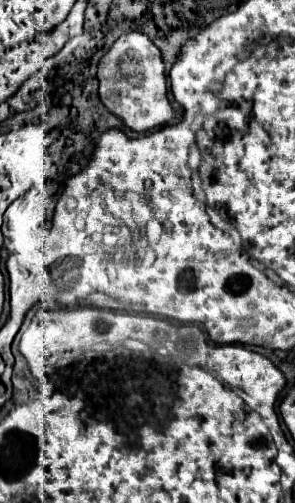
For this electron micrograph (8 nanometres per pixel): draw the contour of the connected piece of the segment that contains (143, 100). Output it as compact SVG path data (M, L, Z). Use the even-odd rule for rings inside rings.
M130 32L112 44L98 64L98 82L98 96L102 104L134 132L154 130L170 124L176 118L166 92L168 88L160 50L148 38L144 38L144 34Z

